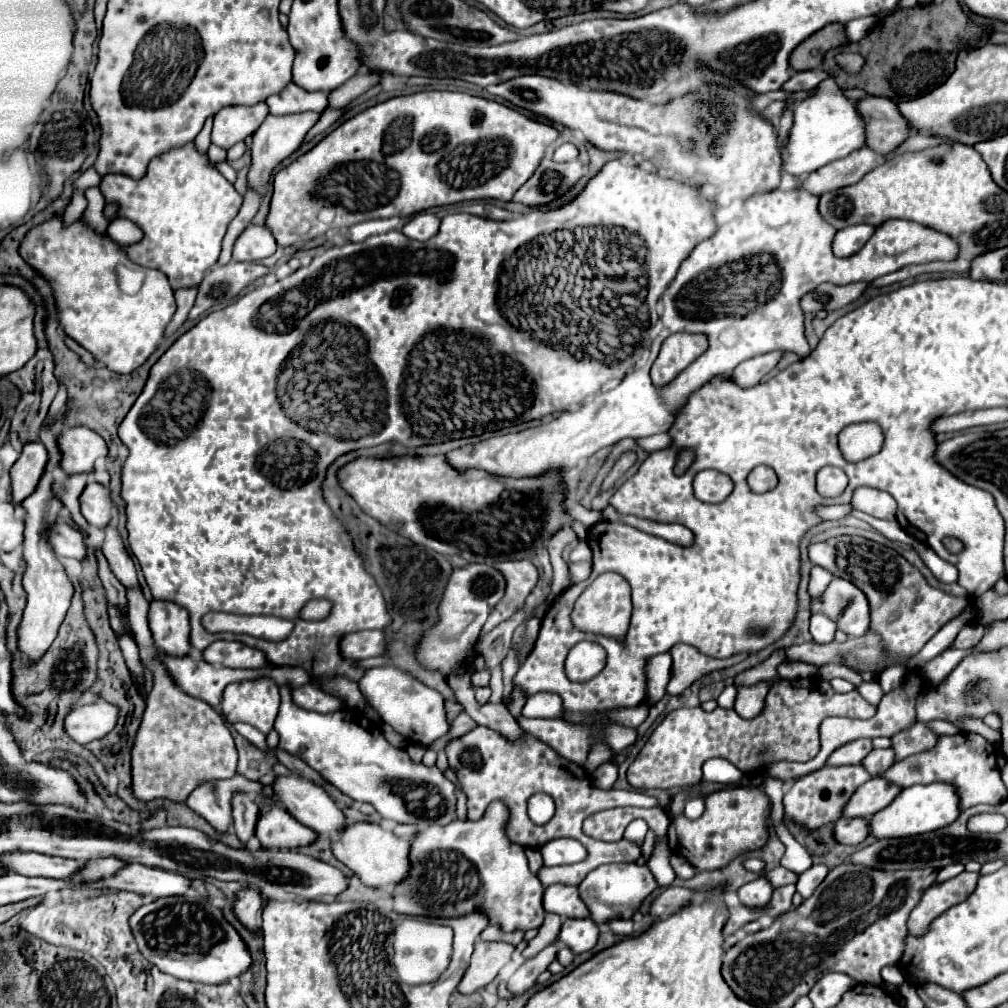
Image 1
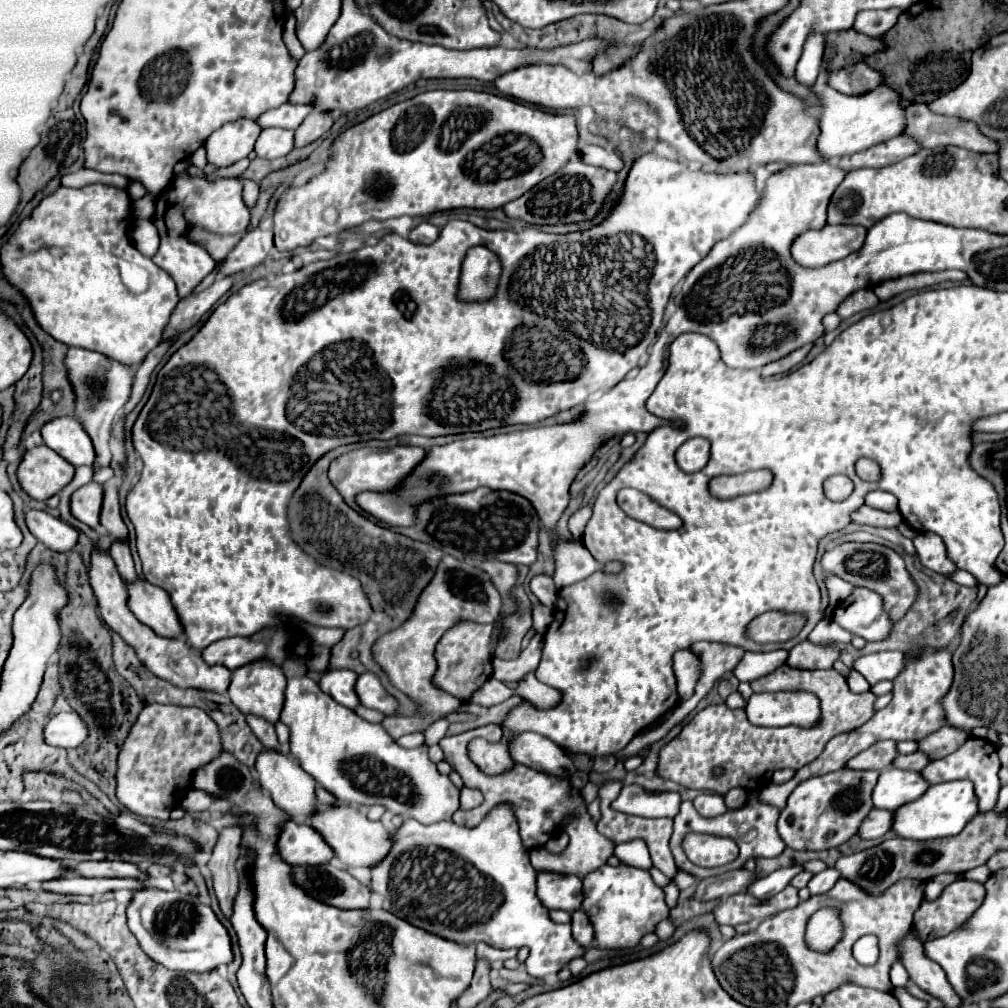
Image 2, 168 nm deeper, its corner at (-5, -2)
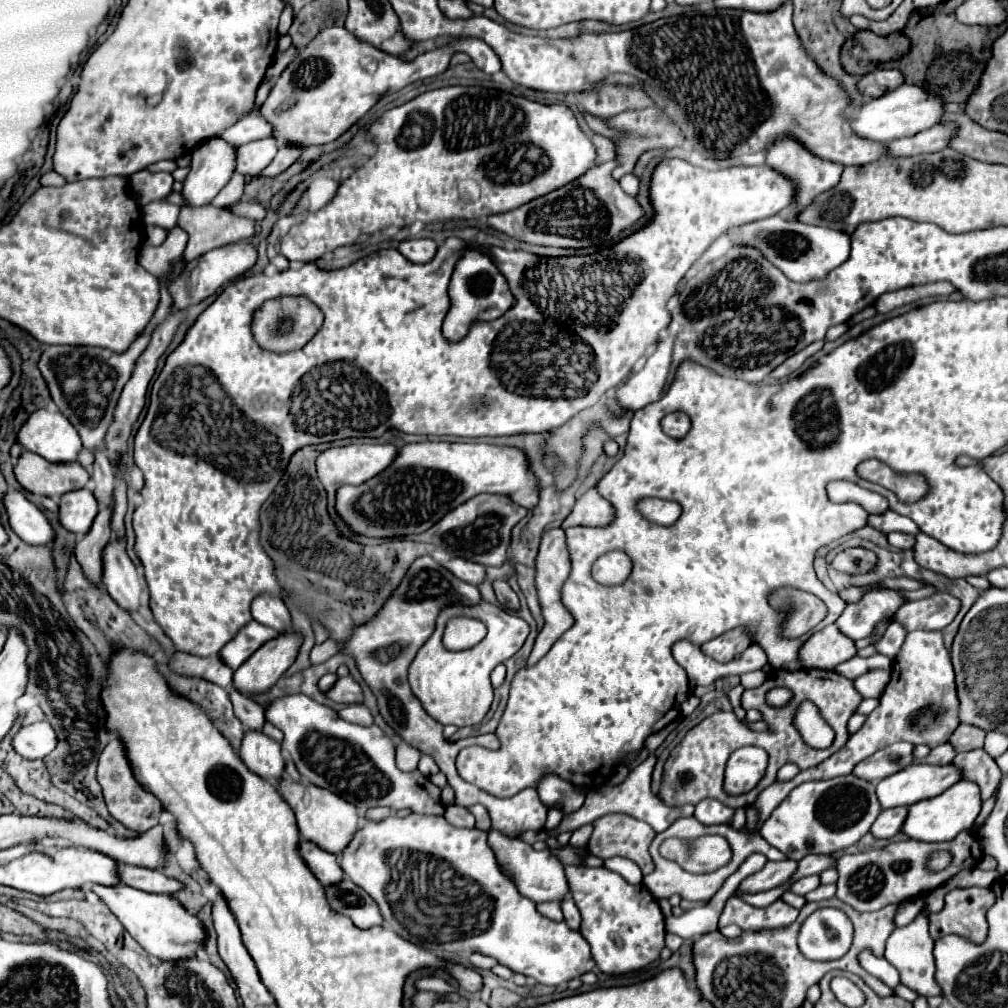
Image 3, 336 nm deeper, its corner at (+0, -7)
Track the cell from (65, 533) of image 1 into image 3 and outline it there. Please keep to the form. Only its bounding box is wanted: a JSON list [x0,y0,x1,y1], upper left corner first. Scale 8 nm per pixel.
[3,489,53,545]

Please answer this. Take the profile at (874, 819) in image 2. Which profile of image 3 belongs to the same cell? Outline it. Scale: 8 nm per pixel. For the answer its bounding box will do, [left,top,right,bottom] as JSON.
[871,807,909,839]

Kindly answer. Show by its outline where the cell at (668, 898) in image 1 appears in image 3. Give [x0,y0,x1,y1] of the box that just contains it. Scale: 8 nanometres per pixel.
[739,859,797,893]

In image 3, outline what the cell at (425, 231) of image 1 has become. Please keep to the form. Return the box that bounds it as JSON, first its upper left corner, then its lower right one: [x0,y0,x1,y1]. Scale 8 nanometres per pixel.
[397,239,437,263]

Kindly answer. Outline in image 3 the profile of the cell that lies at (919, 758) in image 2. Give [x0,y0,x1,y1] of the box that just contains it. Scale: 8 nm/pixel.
[923,743,957,765]

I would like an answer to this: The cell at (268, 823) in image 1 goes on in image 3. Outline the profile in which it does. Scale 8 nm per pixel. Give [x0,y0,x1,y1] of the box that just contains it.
[299,841,343,885]

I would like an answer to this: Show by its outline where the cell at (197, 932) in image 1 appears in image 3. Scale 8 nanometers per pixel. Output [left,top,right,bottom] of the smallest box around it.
[91,883,205,959]

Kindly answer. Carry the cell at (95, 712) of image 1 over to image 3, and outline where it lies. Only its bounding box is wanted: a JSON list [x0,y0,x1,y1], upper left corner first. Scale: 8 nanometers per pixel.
[11,721,57,759]

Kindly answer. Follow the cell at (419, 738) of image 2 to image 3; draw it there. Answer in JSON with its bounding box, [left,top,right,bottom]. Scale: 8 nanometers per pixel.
[397,743,421,771]

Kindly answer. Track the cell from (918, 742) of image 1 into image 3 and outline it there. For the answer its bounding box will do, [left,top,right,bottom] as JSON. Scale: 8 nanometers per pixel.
[949,723,987,751]

